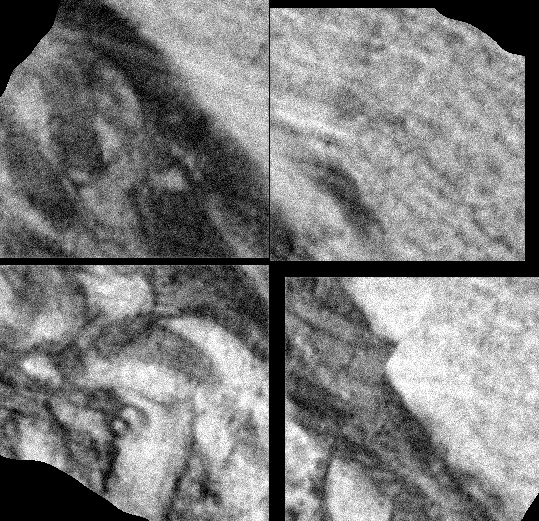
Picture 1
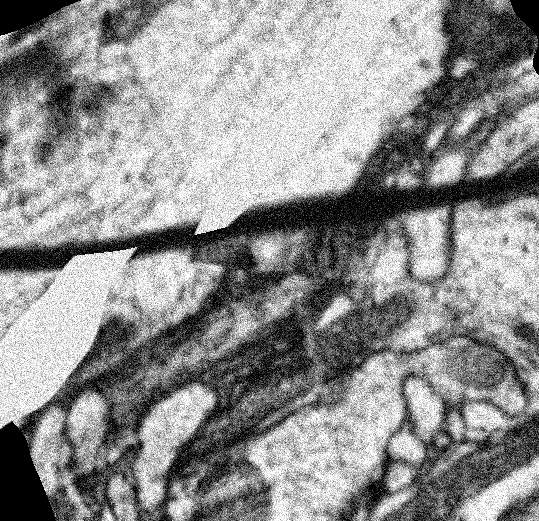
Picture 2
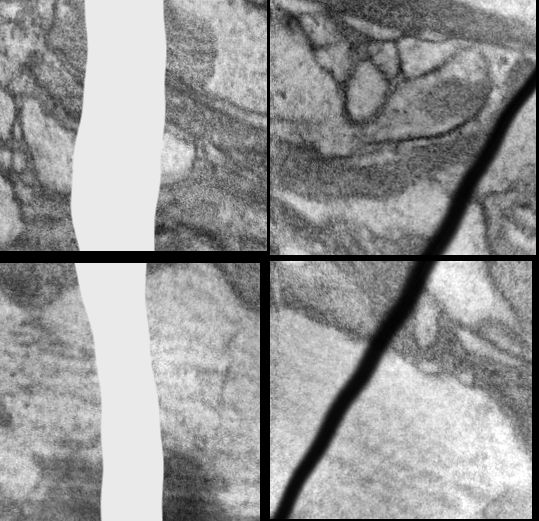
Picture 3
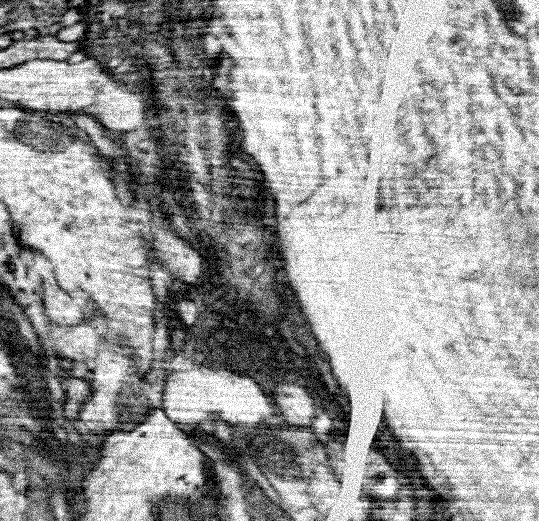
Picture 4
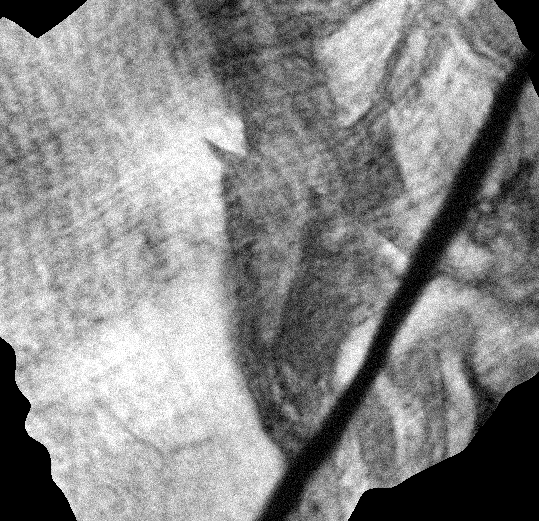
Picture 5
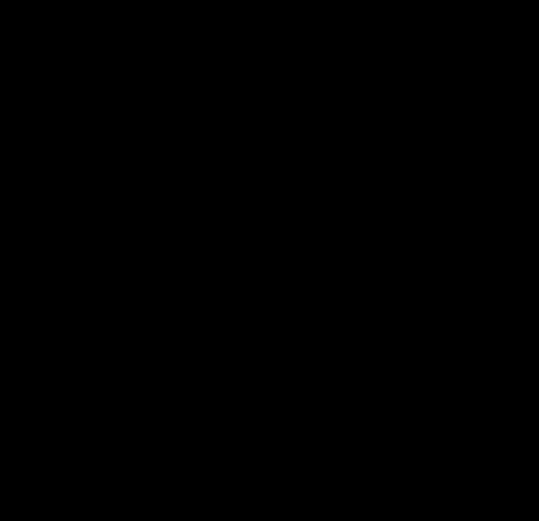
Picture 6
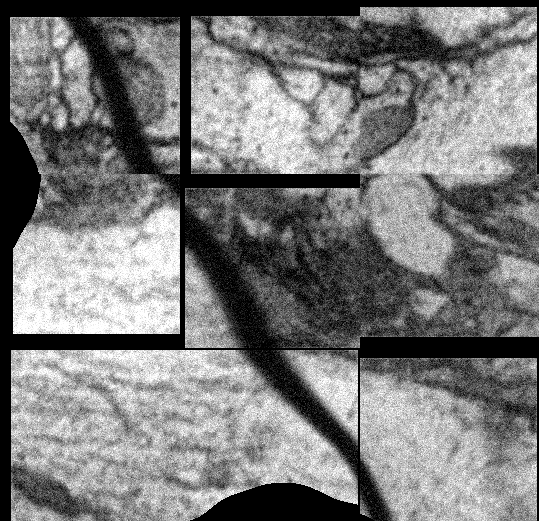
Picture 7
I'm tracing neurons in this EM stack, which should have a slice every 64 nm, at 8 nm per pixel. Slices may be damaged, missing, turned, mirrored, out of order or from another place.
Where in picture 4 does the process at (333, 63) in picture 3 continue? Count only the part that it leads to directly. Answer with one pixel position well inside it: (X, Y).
(62, 303)

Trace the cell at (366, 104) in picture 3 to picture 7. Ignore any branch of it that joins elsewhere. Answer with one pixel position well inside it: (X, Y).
(332, 107)

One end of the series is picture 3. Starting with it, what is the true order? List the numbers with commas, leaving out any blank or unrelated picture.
3, 2, 7, 4, 5, 1

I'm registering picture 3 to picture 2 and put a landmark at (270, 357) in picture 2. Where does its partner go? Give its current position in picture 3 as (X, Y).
(240, 170)

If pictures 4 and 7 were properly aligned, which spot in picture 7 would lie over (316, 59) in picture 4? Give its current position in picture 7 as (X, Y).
(133, 318)

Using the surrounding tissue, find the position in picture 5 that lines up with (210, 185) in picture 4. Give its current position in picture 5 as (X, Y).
(282, 185)

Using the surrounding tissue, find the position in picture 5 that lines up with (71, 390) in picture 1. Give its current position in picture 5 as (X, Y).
(498, 255)

